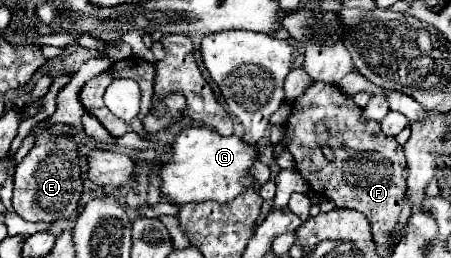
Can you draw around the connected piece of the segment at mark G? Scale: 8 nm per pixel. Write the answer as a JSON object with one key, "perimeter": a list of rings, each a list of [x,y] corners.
{"perimeter":[[[207,126],[199,128],[185,128],[173,140],[175,156],[171,162],[161,166],[161,196],[175,204],[189,204],[189,202],[229,202],[235,196],[243,194],[255,186],[255,178],[251,174],[251,166],[257,160],[257,144],[247,144],[243,138],[221,136]]]}

